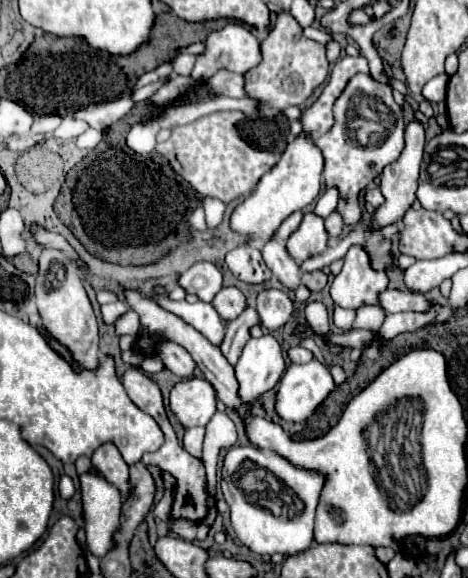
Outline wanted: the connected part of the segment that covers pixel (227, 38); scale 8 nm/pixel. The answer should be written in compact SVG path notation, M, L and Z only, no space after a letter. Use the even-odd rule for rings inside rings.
M227 23L223 29L211 31L205 39L205 51L197 55L191 77L195 81L209 79L219 69L245 73L261 61L259 41L243 23Z

